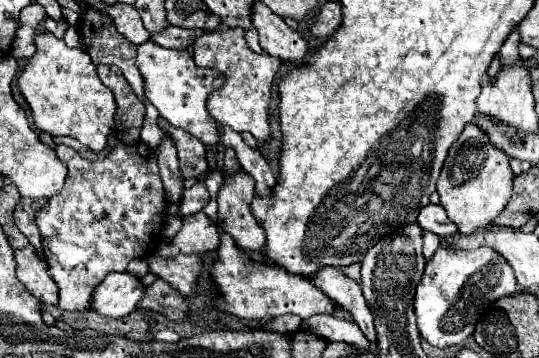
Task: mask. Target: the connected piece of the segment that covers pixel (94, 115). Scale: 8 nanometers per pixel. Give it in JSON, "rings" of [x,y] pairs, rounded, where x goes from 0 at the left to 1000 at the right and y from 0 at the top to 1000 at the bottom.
{"rings":[[[89,89],[71,95],[67,151],[52,162],[33,240],[56,291],[63,346],[74,369],[93,380],[134,380],[174,425],[189,425],[200,408],[200,380],[215,363],[215,279],[208,251],[182,218],[178,184],[156,134],[126,134],[119,112]]]}

